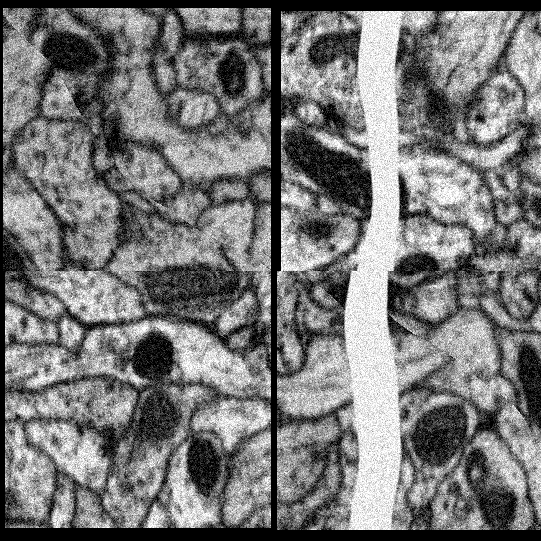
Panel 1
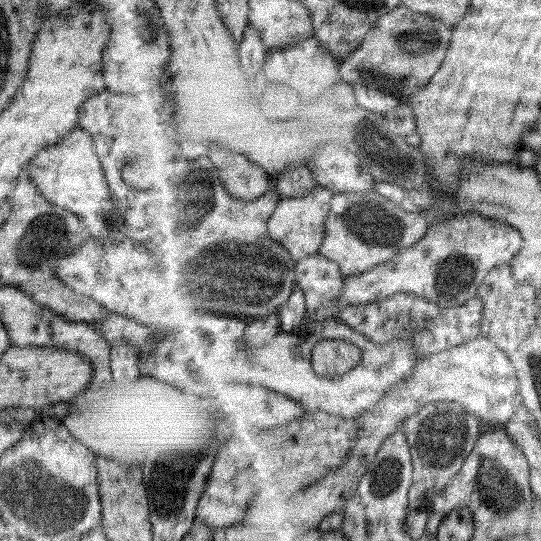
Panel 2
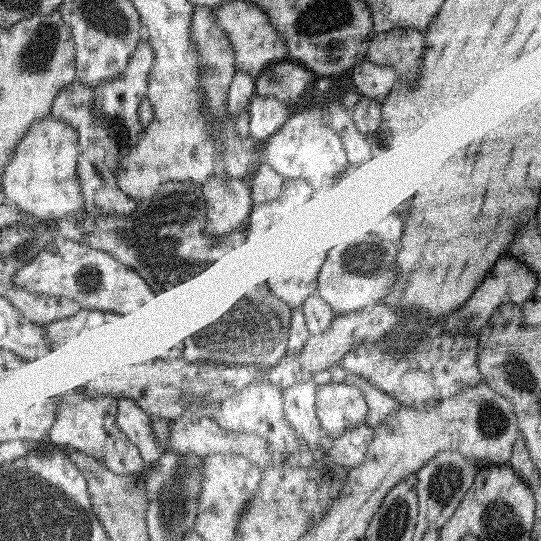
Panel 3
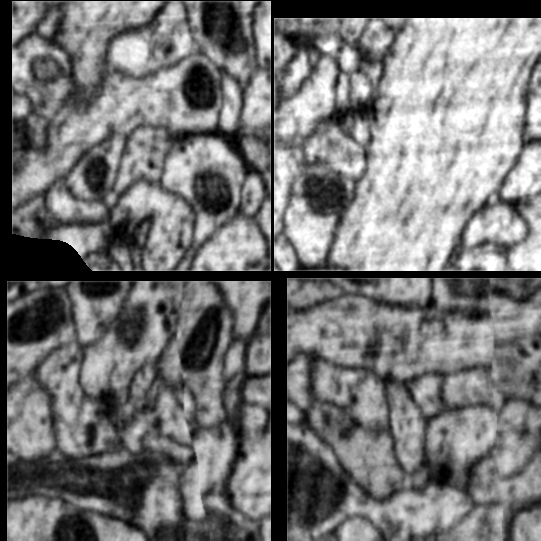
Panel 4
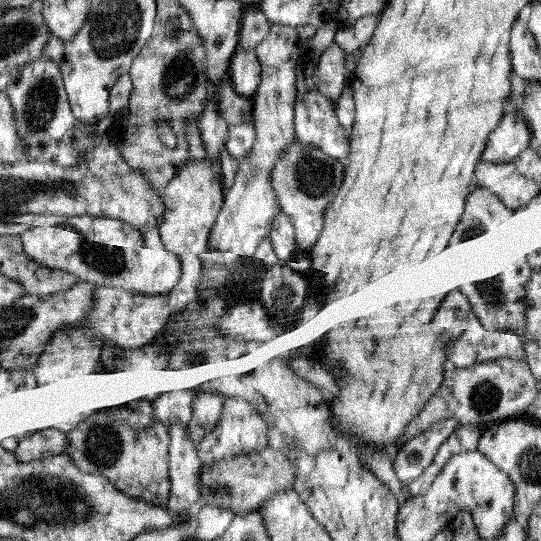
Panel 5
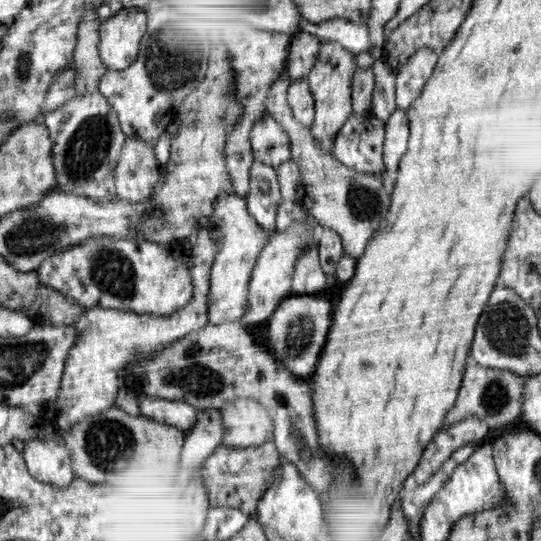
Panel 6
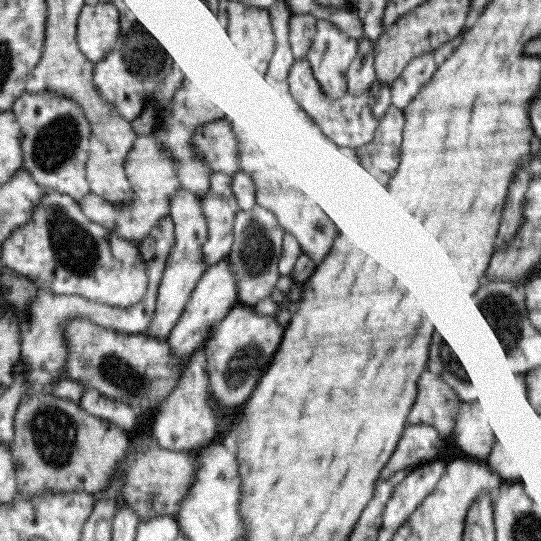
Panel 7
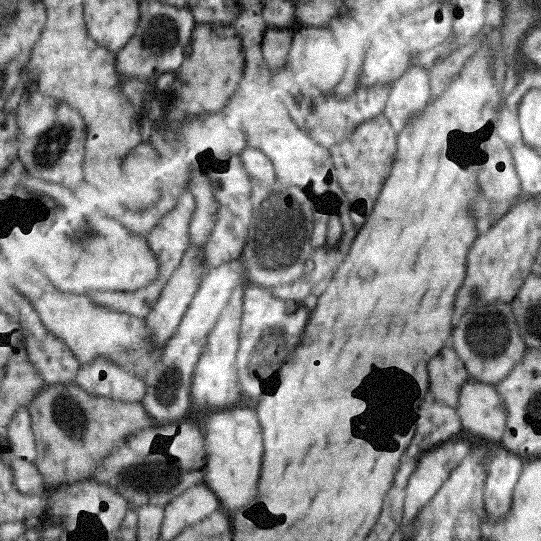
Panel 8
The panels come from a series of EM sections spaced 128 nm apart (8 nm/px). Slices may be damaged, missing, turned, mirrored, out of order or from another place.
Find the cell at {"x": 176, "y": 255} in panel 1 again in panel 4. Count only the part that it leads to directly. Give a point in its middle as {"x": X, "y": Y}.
{"x": 146, "y": 490}

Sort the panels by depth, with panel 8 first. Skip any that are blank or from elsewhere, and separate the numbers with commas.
8, 7, 6, 5, 4, 3, 2, 1

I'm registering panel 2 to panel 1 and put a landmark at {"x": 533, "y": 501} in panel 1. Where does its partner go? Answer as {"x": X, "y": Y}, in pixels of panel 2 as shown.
{"x": 537, "y": 507}

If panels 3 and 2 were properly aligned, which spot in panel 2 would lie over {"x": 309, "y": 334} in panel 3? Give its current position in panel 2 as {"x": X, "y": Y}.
{"x": 306, "y": 293}

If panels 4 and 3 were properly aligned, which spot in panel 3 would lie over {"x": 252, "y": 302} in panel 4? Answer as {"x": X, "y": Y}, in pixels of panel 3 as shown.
{"x": 254, "y": 61}

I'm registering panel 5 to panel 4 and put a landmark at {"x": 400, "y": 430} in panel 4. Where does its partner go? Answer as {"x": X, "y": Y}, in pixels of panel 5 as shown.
{"x": 172, "y": 443}

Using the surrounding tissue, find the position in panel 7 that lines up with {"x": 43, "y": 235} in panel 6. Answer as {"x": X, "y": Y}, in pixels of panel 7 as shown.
{"x": 16, "y": 216}

